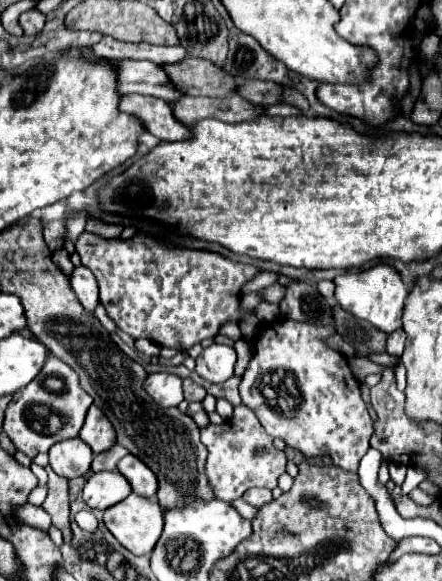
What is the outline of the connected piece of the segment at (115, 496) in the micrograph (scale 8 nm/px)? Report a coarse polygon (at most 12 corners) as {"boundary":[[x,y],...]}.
{"boundary":[[119,471],[89,475],[83,499],[107,509],[131,493]]}

